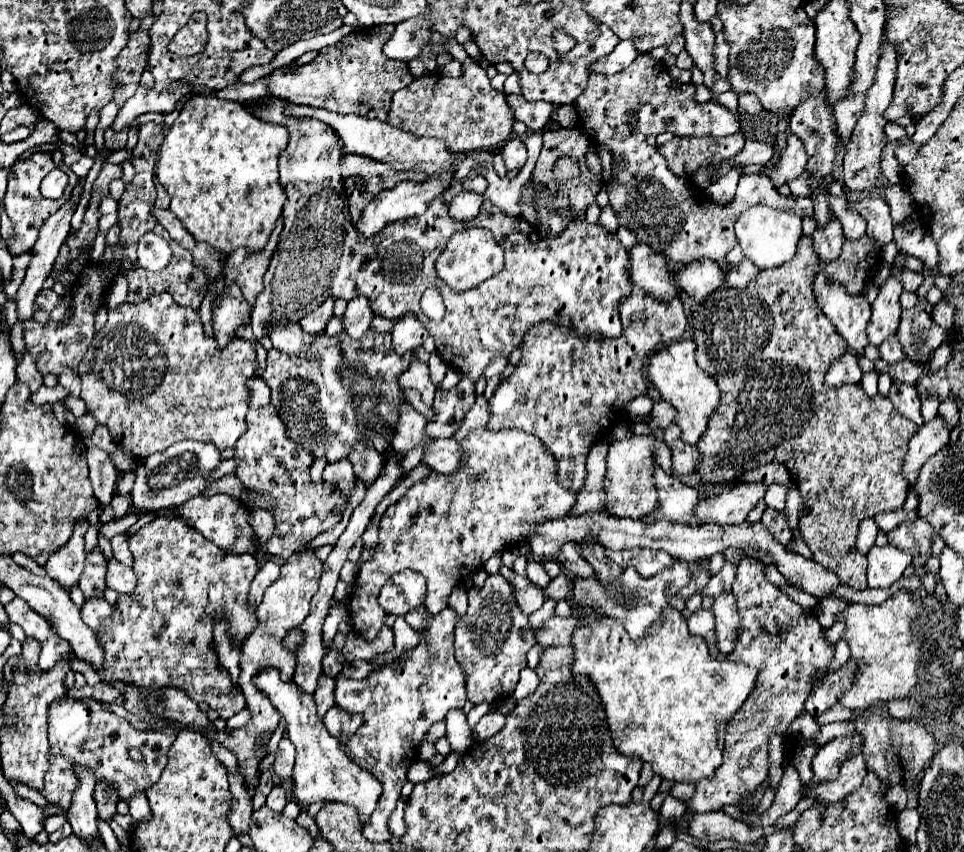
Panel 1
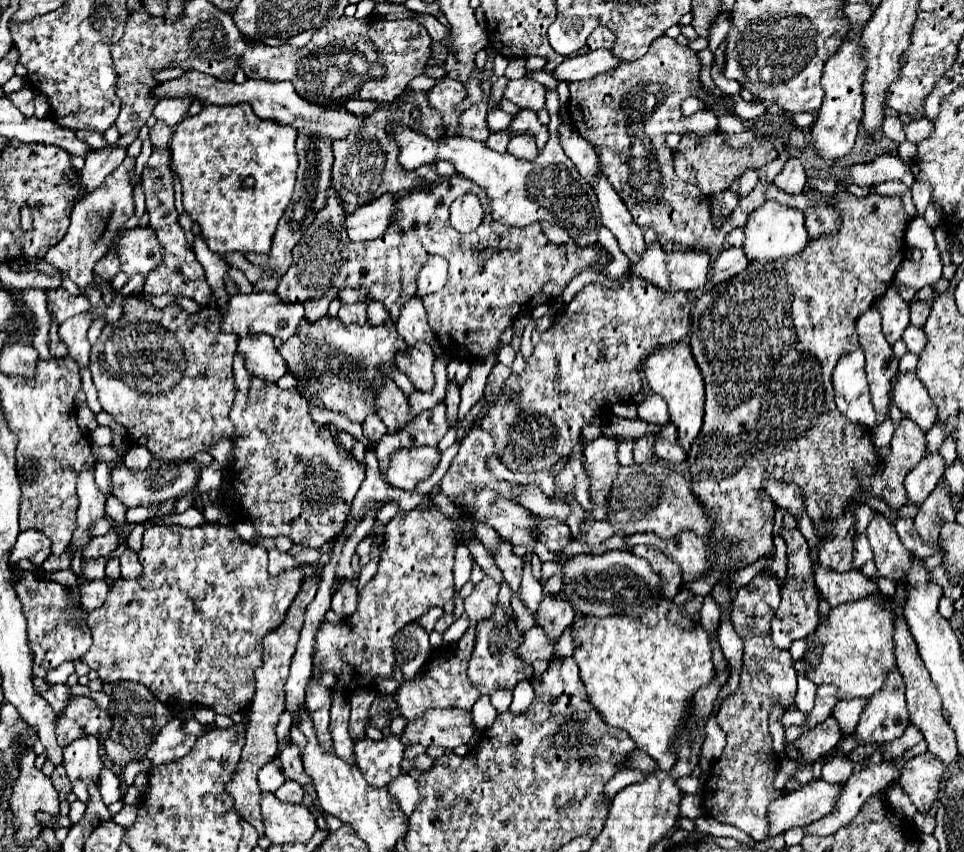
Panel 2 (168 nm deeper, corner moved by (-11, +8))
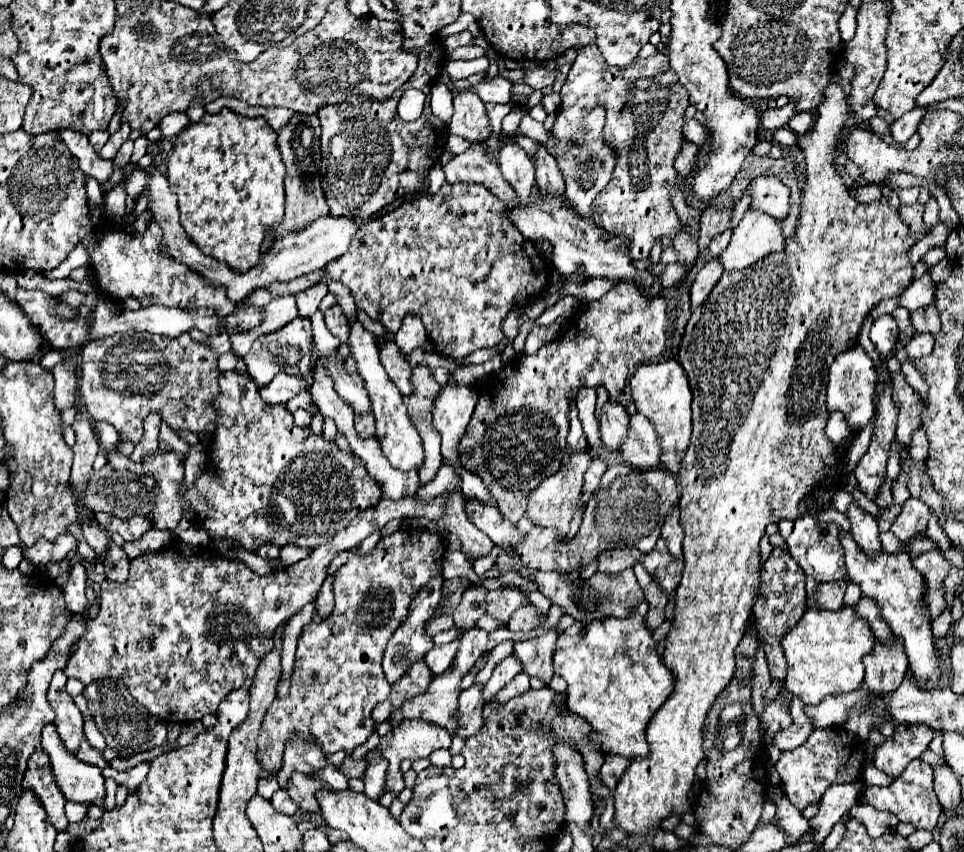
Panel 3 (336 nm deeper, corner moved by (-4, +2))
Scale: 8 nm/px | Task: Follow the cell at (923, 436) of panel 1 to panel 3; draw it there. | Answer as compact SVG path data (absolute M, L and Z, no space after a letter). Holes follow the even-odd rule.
M909 498L909 500L903 504L903 512L901 512L899 518L893 522L891 532L903 542L903 546L907 546L915 536L925 534L929 516L931 516L931 508L929 508L923 500Z

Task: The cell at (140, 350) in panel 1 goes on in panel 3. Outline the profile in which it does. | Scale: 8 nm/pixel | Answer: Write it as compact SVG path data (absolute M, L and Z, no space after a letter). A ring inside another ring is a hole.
M115 334L101 340L91 340L83 346L83 374L79 392L85 400L85 408L93 420L115 426L121 440L131 440L137 444L143 436L143 418L149 412L159 412L175 432L189 430L193 434L209 434L215 430L217 414L213 400L219 394L217 356L209 346L191 340L189 334L161 340L163 344L157 344L153 338L143 340L139 334Z

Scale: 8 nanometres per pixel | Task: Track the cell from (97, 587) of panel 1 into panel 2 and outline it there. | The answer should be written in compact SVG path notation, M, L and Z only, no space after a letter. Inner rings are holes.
M108 532L108 534L104 534L104 536L96 536L94 540L90 540L90 544L82 550L82 558L84 558L84 560L106 558L106 556L110 556L116 548L118 548L118 534L116 534L116 532Z

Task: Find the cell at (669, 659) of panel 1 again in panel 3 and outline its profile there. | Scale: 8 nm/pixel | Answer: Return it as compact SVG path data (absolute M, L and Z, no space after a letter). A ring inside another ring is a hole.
M641 602L627 618L603 618L593 622L575 622L565 632L559 634L553 654L553 670L567 682L567 710L591 724L593 742L601 744L603 754L617 754L623 758L647 756L647 740L645 728L659 706L673 692L673 674L657 656L657 644L653 640L653 632L643 624L643 616L647 614L647 602Z

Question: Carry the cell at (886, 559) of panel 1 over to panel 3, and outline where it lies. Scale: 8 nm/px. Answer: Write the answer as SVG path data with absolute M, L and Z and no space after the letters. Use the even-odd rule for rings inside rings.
M855 500L849 504L845 516L851 522L851 536L853 540L861 546L863 552L867 554L879 554L881 552L881 542L879 542L879 526L877 520L865 512Z

